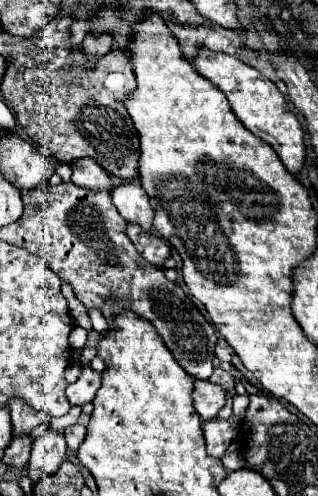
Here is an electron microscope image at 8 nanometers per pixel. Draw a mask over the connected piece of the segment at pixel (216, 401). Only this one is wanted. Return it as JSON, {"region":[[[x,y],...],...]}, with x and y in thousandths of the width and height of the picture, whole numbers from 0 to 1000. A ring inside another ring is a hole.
{"region":[[[619,764],[613,768],[613,788],[607,788],[607,808],[613,808],[613,825],[632,837],[632,845],[657,849],[708,817],[714,788],[695,776]]]}

